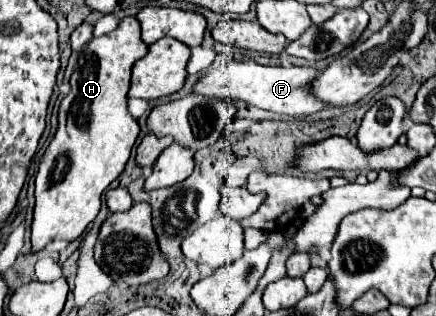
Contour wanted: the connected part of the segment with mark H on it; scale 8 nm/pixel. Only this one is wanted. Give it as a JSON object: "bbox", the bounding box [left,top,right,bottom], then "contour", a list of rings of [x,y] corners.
{"bbox":[31,16,147,252],"contour":[[[125,16],[113,32],[103,34],[99,38],[93,38],[89,42],[89,46],[85,50],[85,62],[83,62],[83,66],[79,70],[75,70],[73,76],[71,76],[71,92],[61,100],[61,106],[59,106],[59,124],[57,124],[55,136],[51,140],[49,148],[45,150],[45,156],[41,158],[41,164],[39,164],[39,170],[37,170],[37,176],[35,176],[35,210],[33,210],[33,224],[31,224],[31,244],[33,244],[31,252],[43,250],[43,246],[47,246],[49,242],[53,242],[57,238],[59,240],[65,240],[65,242],[73,242],[75,238],[79,238],[83,234],[83,230],[95,220],[95,216],[97,216],[97,212],[101,208],[101,194],[103,194],[103,190],[123,172],[123,168],[125,168],[125,164],[129,160],[131,148],[133,148],[133,144],[135,144],[135,140],[139,136],[139,124],[137,124],[137,120],[127,110],[127,90],[129,90],[131,66],[135,64],[137,58],[143,58],[145,54],[147,54],[147,44],[141,40],[141,36],[139,36],[139,22],[133,16]]]}

